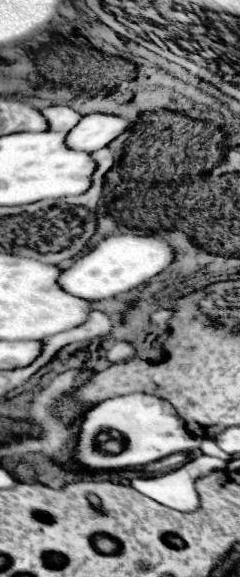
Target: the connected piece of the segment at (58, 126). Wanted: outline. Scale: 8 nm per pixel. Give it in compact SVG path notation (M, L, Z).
M51 106L51 108L45 108L43 116L49 120L49 128L51 130L63 130L63 132L69 132L71 128L75 128L79 124L79 120L83 118L71 106Z

